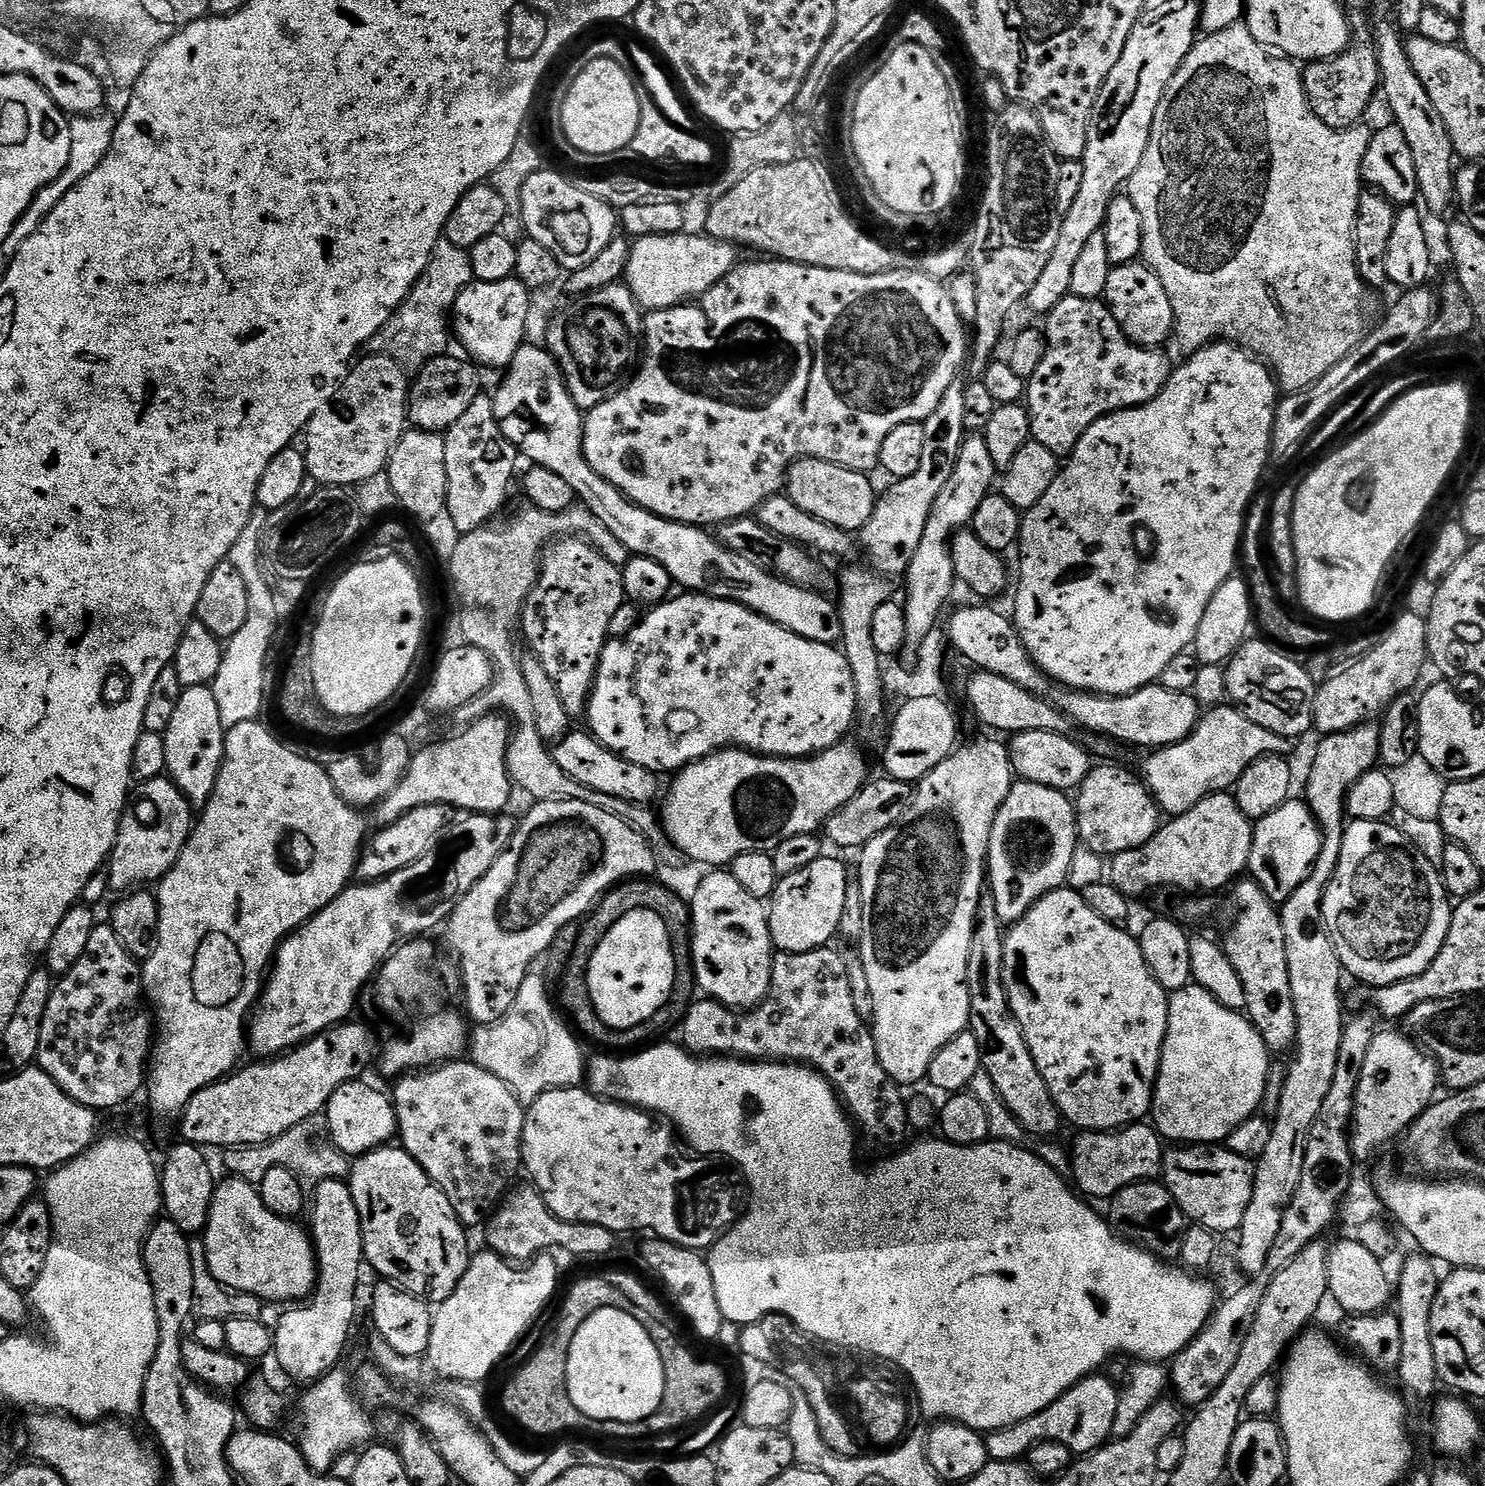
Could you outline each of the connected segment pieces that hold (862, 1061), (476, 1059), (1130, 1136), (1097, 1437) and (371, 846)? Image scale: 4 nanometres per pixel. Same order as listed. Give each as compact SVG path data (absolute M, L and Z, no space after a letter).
M825 946L815 948L809 952L777 951L772 957L772 985L768 991L768 999L765 1000L763 1004L755 1008L747 1009L747 1011L728 1008L724 1004L719 1004L717 1000L711 998L694 999L682 1021L682 1028L684 1028L684 1040L682 1039L682 1044L687 1051L700 1058L743 1058L753 1062L803 1062L807 1067L815 1068L816 1071L821 1072L822 1075L831 1082L833 1088L836 1090L837 1096L840 1097L840 1103L844 1105L849 1117L858 1125L863 1139L865 1136L866 1139L873 1140L874 1143L881 1144L884 1148L892 1148L888 1150L896 1150L905 1143L904 1135L910 1132L906 1096L900 1093L903 1092L901 1085L893 1082L886 1074L886 1070L882 1070L882 1062L878 1062L878 1050L876 1049L874 1038L872 1037L872 1029L864 1018L858 1016L858 1012L854 1008L854 998L851 997L850 982L847 981L844 956L841 955L841 953L831 952L832 950L831 947Z
M536 975L524 979L514 1006L497 1024L477 1027L470 1036L471 1063L497 1076L525 1106L551 1088L579 1088L586 1080L585 1049L572 1037L573 1029L562 1019L553 997L548 997L545 977Z
M1151 1123L1130 1124L1111 1132L1085 1132L1070 1145L1071 1179L1085 1197L1110 1198L1126 1186L1143 1180L1154 1180L1161 1175L1165 1145L1162 1137Z
M1093 1374L1079 1380L1066 1394L1062 1394L1042 1414L1043 1435L1066 1446L1077 1457L1096 1452L1113 1439L1114 1414L1118 1414L1120 1392L1104 1374Z
M447 804L418 806L392 824L385 824L376 830L380 832L373 831L370 839L365 843L363 852L360 853L355 879L360 882L381 880L414 862L418 862L418 858L422 858L422 854L426 854L426 850L430 850L433 842L448 827L450 823L448 812L450 813L450 808Z

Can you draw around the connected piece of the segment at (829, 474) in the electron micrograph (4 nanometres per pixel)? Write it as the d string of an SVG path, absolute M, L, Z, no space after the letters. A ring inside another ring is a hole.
M801 456L788 468L786 495L798 510L806 510L806 514L830 526L838 526L838 530L843 532L859 534L866 522L870 522L870 514L874 514L878 499L878 488L872 485L872 479L871 475L846 470L846 466L834 462Z

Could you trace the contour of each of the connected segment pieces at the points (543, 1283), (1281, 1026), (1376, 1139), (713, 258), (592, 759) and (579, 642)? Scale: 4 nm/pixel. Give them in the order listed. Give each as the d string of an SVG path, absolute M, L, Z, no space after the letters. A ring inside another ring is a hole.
M483 1250L471 1257L462 1282L442 1303L435 1305L430 1326L430 1340L426 1353L427 1367L433 1368L444 1382L463 1381L476 1384L484 1380L496 1368L496 1363L523 1338L528 1327L544 1312L544 1307L552 1300L556 1292L556 1283L560 1280L560 1268L556 1265L555 1255L541 1254L535 1260L517 1266L491 1250Z
M1241 878L1231 885L1232 904L1236 907L1236 917L1232 920L1232 925L1224 932L1222 947L1226 958L1230 958L1238 979L1242 982L1242 990L1246 990L1246 1006L1243 1011L1249 1020L1260 1032L1265 1046L1269 1053L1293 1051L1296 1043L1296 1031L1298 1022L1294 1014L1294 994L1290 994L1290 970L1286 962L1286 938L1282 934L1282 922L1277 905L1272 903L1272 899L1258 886L1251 878Z
M1377 1031L1366 1062L1362 1062L1350 1129L1353 1161L1370 1159L1372 1152L1407 1132L1437 1095L1436 1083L1439 1085L1442 1080L1440 1068L1411 1035L1401 1032Z
M707 234L688 235L641 236L632 244L628 269L624 271L623 279L634 294L636 303L640 305L641 309L672 308L676 304L695 301L706 290L710 290L710 286L717 284L731 268L736 267L738 263L737 249L733 245L722 244Z
M570 730L563 738L555 741L551 749L554 762L558 762L558 767L566 770L566 774L570 774L574 782L582 782L582 786L598 790L598 794L610 794L610 798L623 798L626 802L651 805L661 799L661 777L657 773L646 770L646 766L638 766L638 762L630 762L614 754L606 746L599 744L591 732L576 731Z
M579 538L552 541L544 550L542 564L540 576L526 598L518 624L519 627L524 627L524 636L532 647L529 648L531 655L542 666L546 666L546 674L550 674L554 686L558 686L558 694L562 698L562 706L566 706L566 714L573 718L583 717L588 710L588 699L592 697L600 655L610 639L610 621L614 619L618 606L626 603L624 574L621 565L610 562L588 541Z

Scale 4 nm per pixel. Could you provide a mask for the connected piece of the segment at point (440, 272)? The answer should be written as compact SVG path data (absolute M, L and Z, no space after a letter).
M443 238L436 243L426 270L402 306L398 306L386 326L382 326L382 330L368 340L366 348L371 355L390 358L402 371L415 374L421 372L431 360L449 351L452 307L458 294L462 294L462 290L466 290L466 286L474 280L468 253L469 249L454 246L454 242Z

